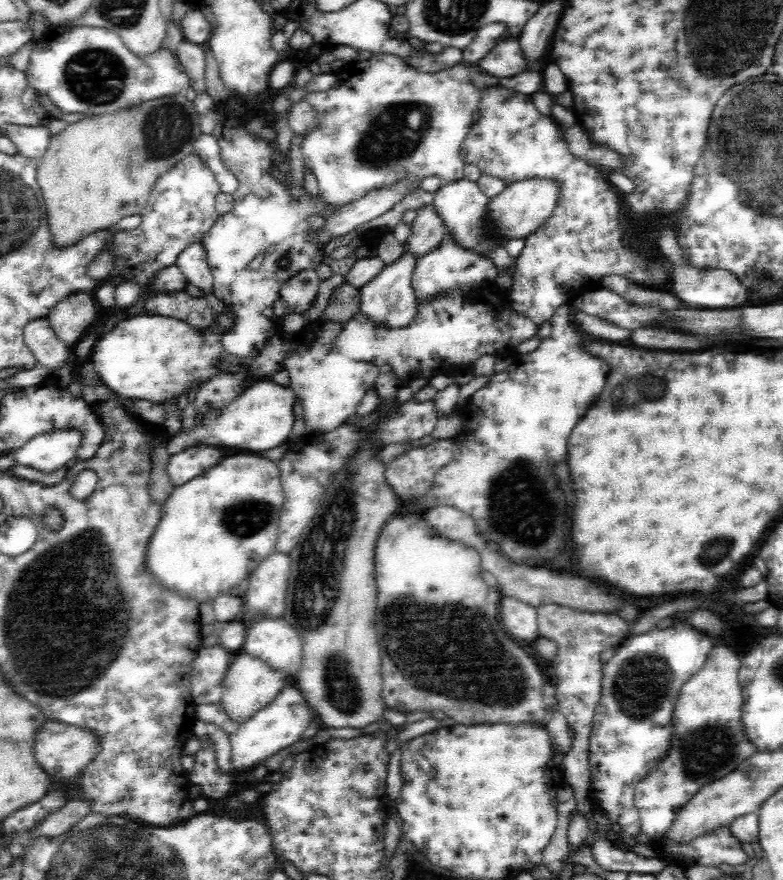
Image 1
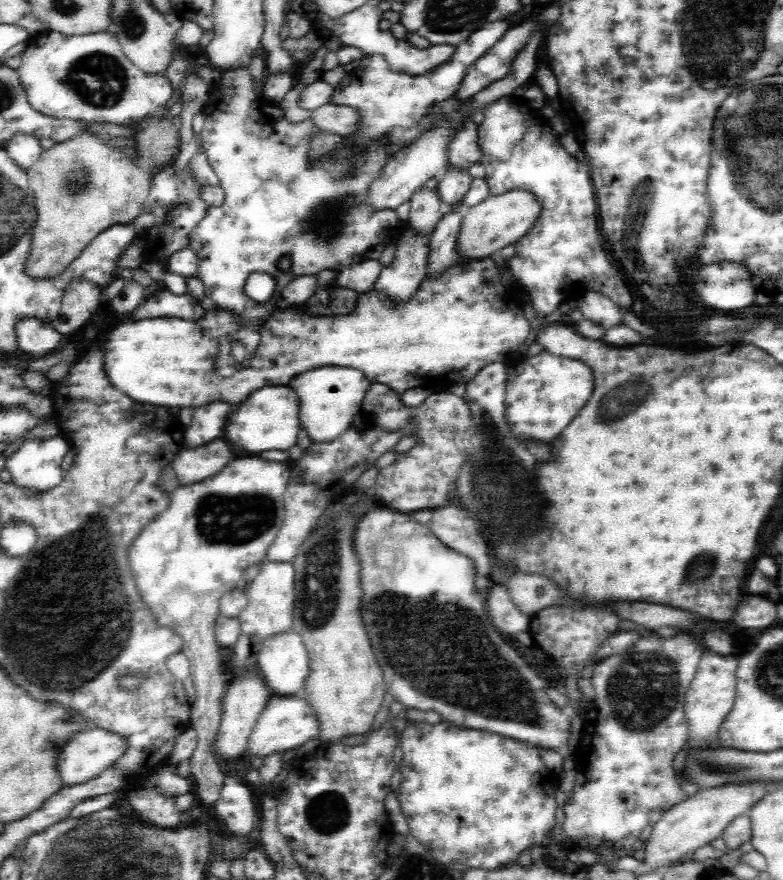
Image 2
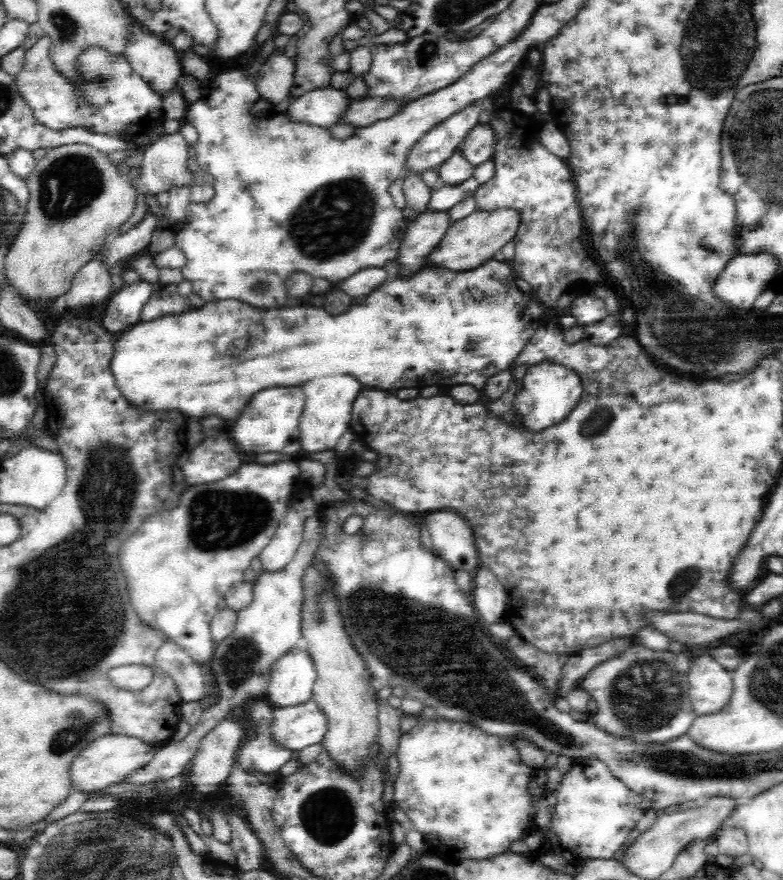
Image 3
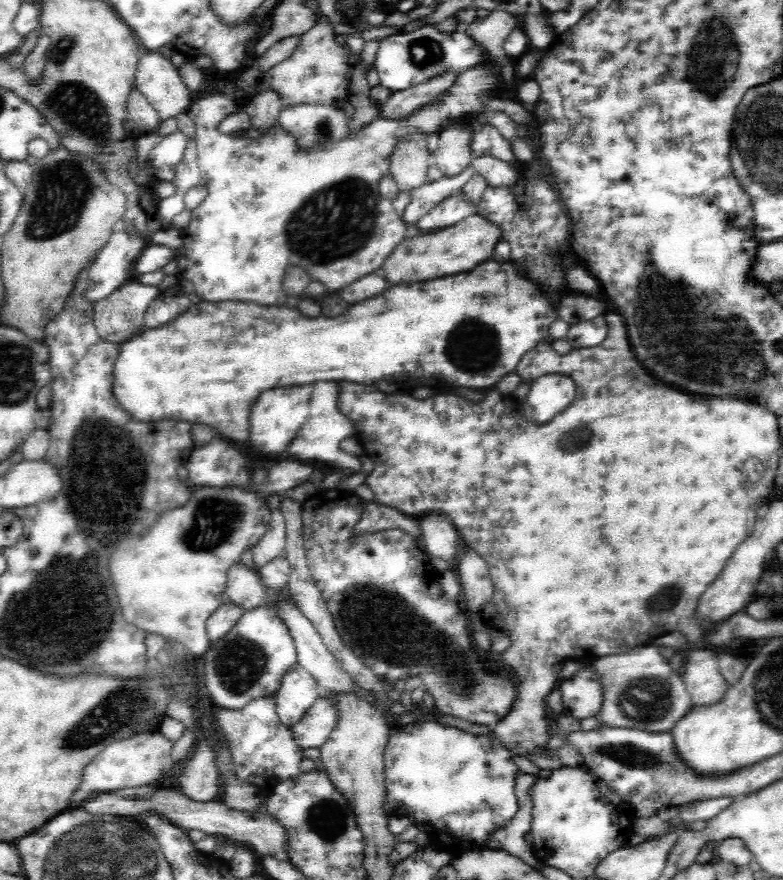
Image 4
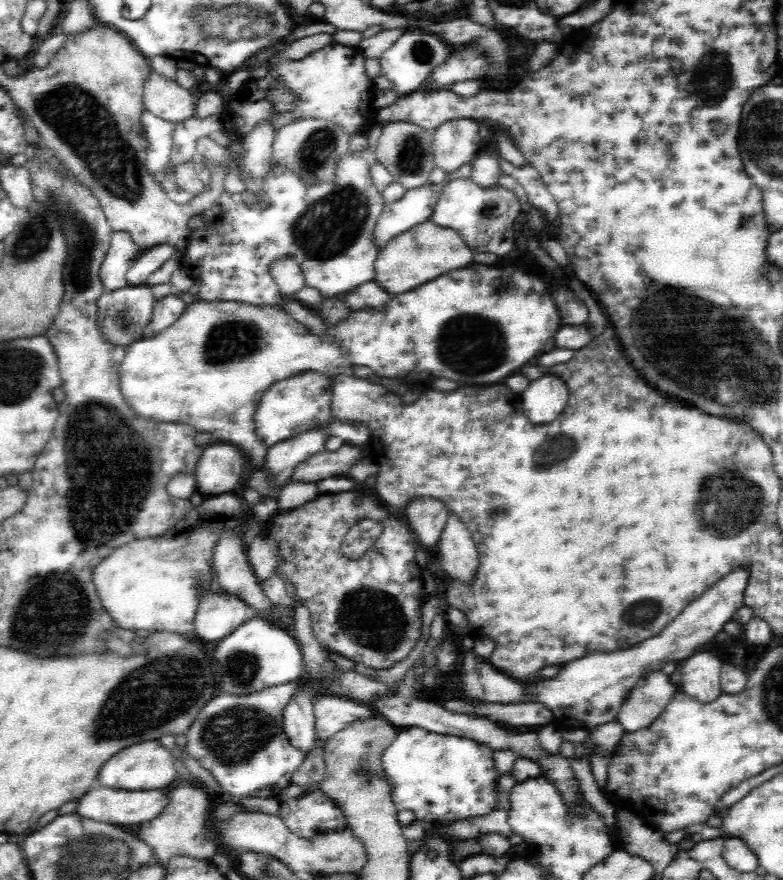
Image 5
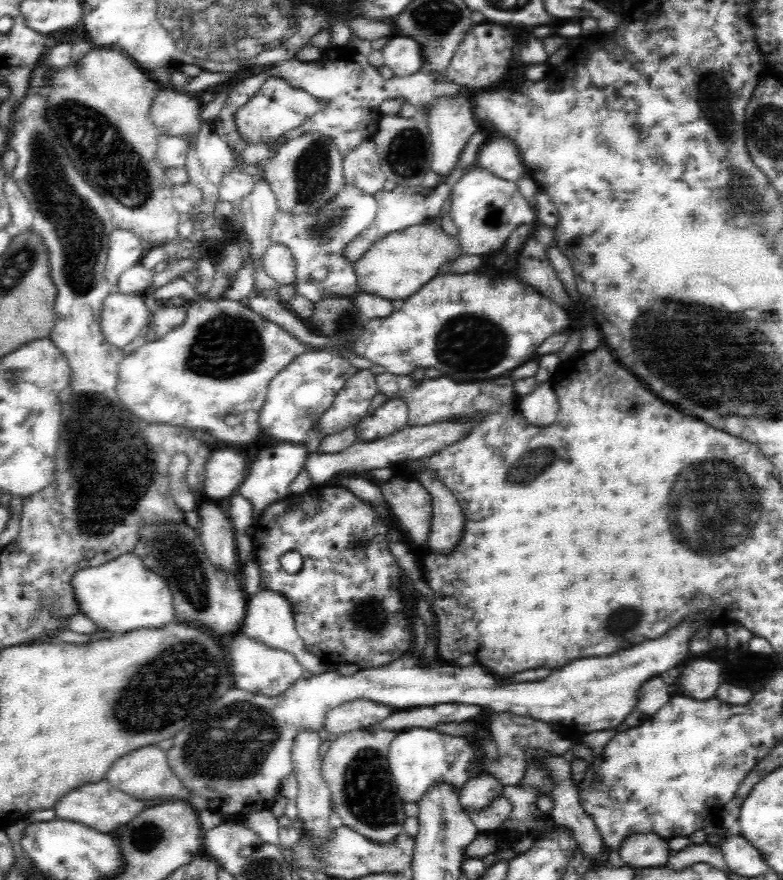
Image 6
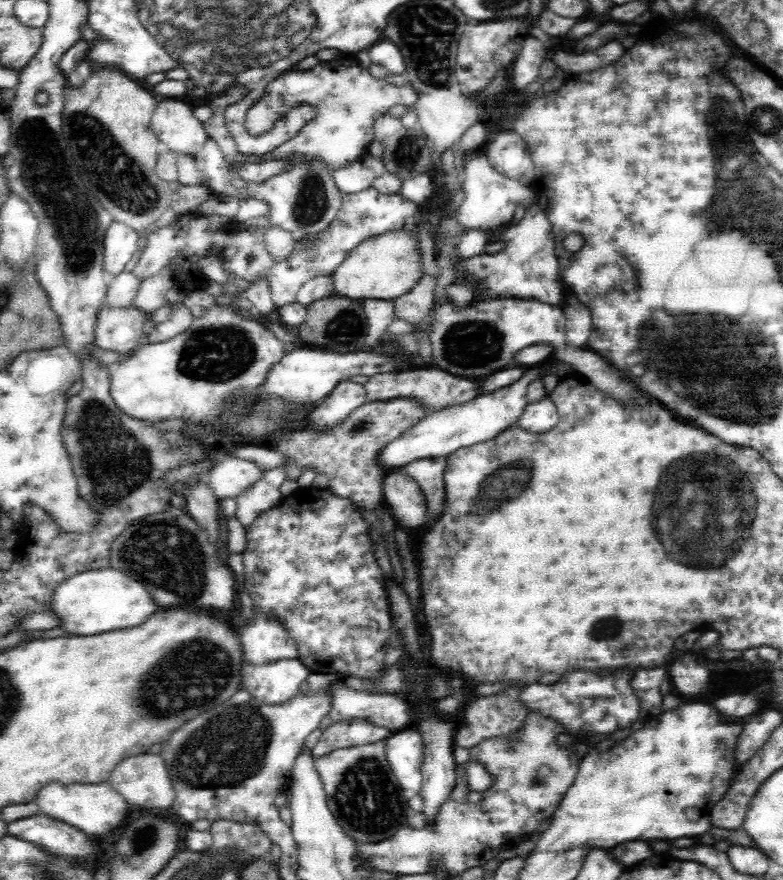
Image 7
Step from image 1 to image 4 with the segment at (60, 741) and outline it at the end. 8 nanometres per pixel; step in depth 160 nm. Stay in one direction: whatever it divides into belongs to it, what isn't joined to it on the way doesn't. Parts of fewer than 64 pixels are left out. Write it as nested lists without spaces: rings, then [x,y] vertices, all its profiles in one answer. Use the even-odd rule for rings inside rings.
[[[157,731],[138,733],[132,738],[112,742],[85,766],[80,788],[76,789],[74,796],[66,804],[78,806],[80,802],[88,800],[92,792],[109,793],[108,790],[116,791],[122,788],[138,788],[138,786],[154,788],[156,782],[166,778],[172,770],[174,764],[170,756],[172,746],[173,742]]]

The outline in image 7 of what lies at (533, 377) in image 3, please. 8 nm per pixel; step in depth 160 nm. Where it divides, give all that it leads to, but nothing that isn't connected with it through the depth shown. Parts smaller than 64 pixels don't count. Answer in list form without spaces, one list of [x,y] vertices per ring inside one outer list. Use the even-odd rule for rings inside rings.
[[[546,396],[540,402],[528,403],[525,406],[518,426],[529,434],[545,434],[556,426],[559,420],[556,405]]]

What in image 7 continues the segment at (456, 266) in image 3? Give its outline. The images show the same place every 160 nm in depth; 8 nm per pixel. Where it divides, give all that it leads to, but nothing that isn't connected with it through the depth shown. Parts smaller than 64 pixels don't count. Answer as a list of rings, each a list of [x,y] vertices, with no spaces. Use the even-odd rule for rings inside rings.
[[[400,230],[363,240],[329,274],[332,276],[334,296],[361,302],[364,299],[394,300],[406,294],[421,279],[420,250],[416,236],[410,231]]]

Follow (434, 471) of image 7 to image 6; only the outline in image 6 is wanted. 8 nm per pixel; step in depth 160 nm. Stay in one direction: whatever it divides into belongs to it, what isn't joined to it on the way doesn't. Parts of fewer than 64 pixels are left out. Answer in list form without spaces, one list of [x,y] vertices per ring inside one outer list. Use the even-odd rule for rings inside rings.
[[[396,465],[390,470],[396,475],[409,476],[429,493],[432,501],[432,518],[425,548],[432,550],[434,556],[446,557],[460,540],[464,522],[456,497],[438,481],[433,470],[408,469],[408,465]]]

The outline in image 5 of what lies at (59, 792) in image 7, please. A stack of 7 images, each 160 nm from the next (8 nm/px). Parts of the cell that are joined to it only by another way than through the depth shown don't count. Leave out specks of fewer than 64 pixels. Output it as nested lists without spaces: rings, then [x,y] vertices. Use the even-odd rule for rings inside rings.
[[[95,785],[76,800],[74,813],[82,818],[94,819],[96,822],[116,822],[116,824],[136,824],[156,818],[168,805],[169,795],[159,790],[120,790]]]

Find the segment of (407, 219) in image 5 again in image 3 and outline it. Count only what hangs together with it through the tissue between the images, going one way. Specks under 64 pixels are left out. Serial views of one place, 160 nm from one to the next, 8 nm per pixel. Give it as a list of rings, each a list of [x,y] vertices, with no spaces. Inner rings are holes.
[[[474,175],[466,178],[464,182],[452,186],[451,184],[444,184],[440,188],[430,189],[430,198],[428,198],[428,211],[440,212],[450,210],[456,206],[462,198],[475,194],[476,188],[480,184]]]

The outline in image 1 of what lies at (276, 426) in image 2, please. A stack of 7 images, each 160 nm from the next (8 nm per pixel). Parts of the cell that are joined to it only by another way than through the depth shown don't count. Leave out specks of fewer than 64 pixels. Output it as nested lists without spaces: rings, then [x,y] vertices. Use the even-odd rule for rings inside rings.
[[[256,382],[252,388],[240,392],[240,396],[226,408],[210,414],[206,420],[198,420],[198,426],[190,434],[178,434],[167,442],[167,452],[171,456],[195,445],[211,445],[218,448],[238,448],[238,450],[270,450],[286,440],[295,423],[293,413],[297,398],[292,389],[282,388],[274,382]]]

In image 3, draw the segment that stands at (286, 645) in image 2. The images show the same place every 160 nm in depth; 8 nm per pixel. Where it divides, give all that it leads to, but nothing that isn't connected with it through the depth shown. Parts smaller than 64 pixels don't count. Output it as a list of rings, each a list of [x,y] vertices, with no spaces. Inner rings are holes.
[[[298,645],[272,665],[266,698],[275,708],[300,706],[312,701],[316,679],[317,670],[311,655]]]

